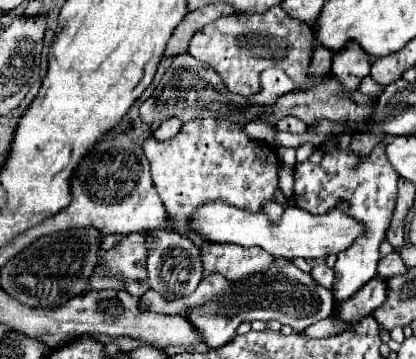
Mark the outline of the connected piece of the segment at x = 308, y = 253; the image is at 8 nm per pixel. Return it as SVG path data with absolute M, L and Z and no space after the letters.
M210 201L204 203L202 209L194 213L192 219L192 231L204 235L210 241L216 243L238 243L242 247L262 247L274 257L288 257L288 259L316 259L316 257L328 257L338 255L350 243L366 235L366 225L358 223L354 217L342 213L340 209L330 209L324 215L312 215L296 205L286 207L282 219L276 225L270 225L270 219L260 211L258 215L250 215L246 211L238 211L236 207L228 207L222 201Z

